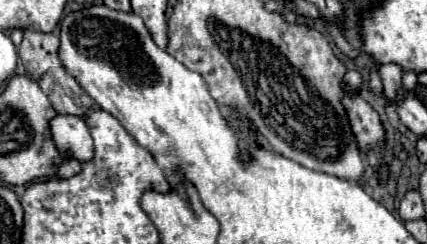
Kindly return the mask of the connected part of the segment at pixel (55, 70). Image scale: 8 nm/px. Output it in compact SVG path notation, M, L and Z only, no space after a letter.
M24 31L24 41L18 49L18 55L22 59L22 65L26 67L28 75L38 81L38 85L42 87L42 91L50 97L54 109L60 115L76 115L80 119L86 117L88 111L92 111L96 107L96 103L92 101L92 97L80 87L80 83L66 73L60 57L58 57L58 47L60 47L60 39L52 33L34 33L34 31Z

